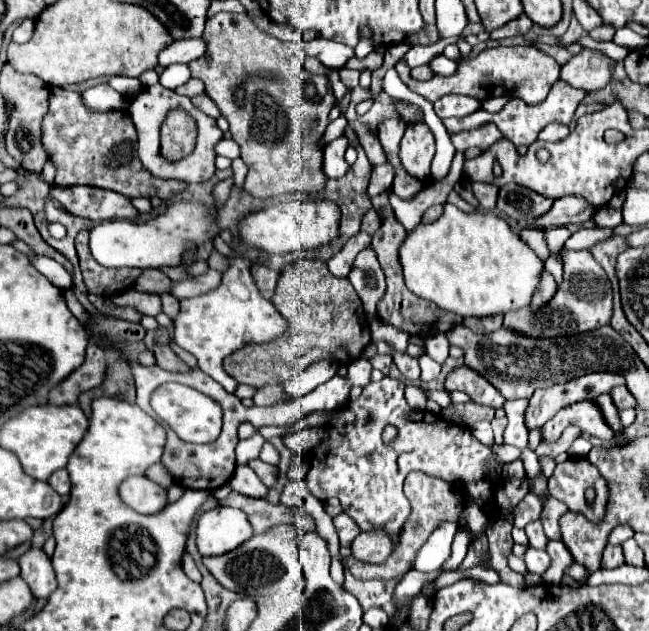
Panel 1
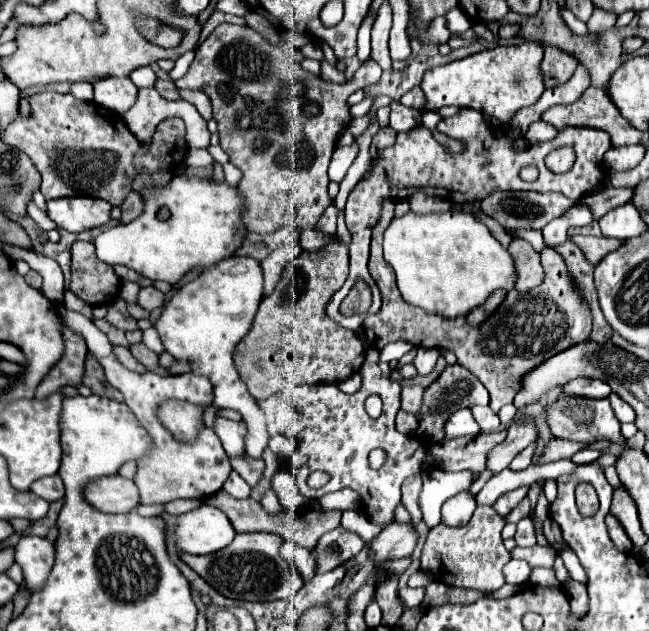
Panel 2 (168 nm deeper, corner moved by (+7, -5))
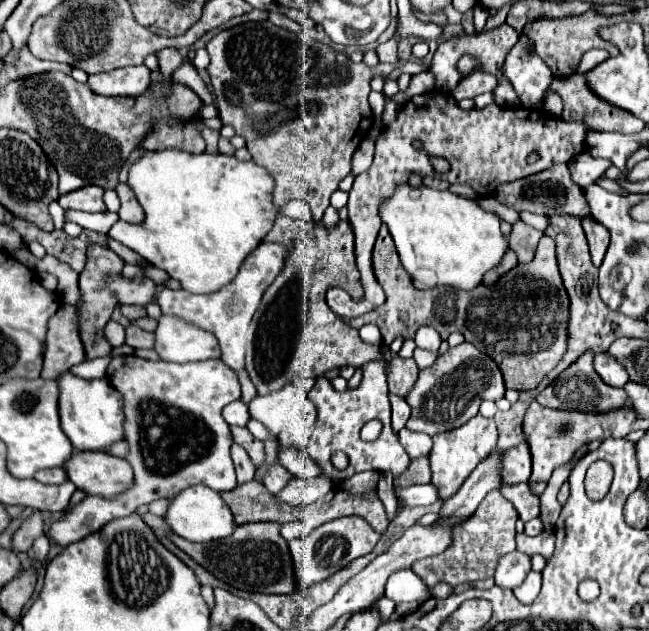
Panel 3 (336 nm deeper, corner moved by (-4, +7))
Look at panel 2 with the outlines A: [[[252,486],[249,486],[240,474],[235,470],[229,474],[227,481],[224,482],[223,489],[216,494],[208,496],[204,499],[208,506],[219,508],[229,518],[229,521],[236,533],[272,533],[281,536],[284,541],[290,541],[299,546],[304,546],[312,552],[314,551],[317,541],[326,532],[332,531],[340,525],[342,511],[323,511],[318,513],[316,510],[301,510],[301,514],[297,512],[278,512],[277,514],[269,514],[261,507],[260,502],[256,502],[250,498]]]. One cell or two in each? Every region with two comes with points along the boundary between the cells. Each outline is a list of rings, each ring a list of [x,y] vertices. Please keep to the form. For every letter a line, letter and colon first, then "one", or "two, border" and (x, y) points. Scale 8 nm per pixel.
A: two, border (223, 489), (234, 497), (249, 498)

